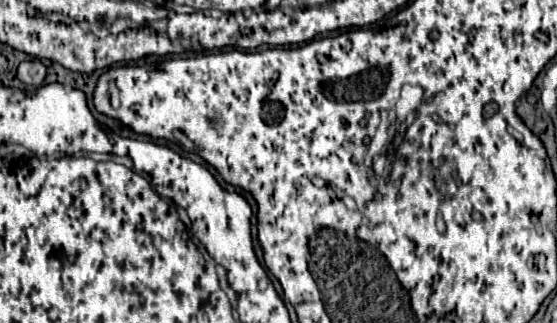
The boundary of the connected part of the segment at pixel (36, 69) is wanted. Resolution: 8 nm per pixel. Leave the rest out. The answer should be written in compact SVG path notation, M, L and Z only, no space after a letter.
M32 59L32 61L24 61L20 63L18 67L18 79L26 85L42 85L46 77L46 67L38 61L38 59Z

